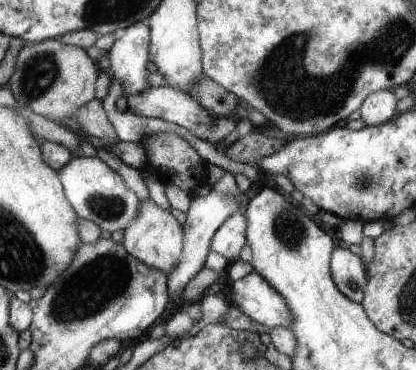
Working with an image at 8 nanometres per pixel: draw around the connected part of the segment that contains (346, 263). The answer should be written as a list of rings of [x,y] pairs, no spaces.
[[[342,245],[333,253],[331,263],[333,281],[338,290],[351,301],[361,304],[365,296],[366,281],[369,273],[360,256],[350,251],[348,245]]]

